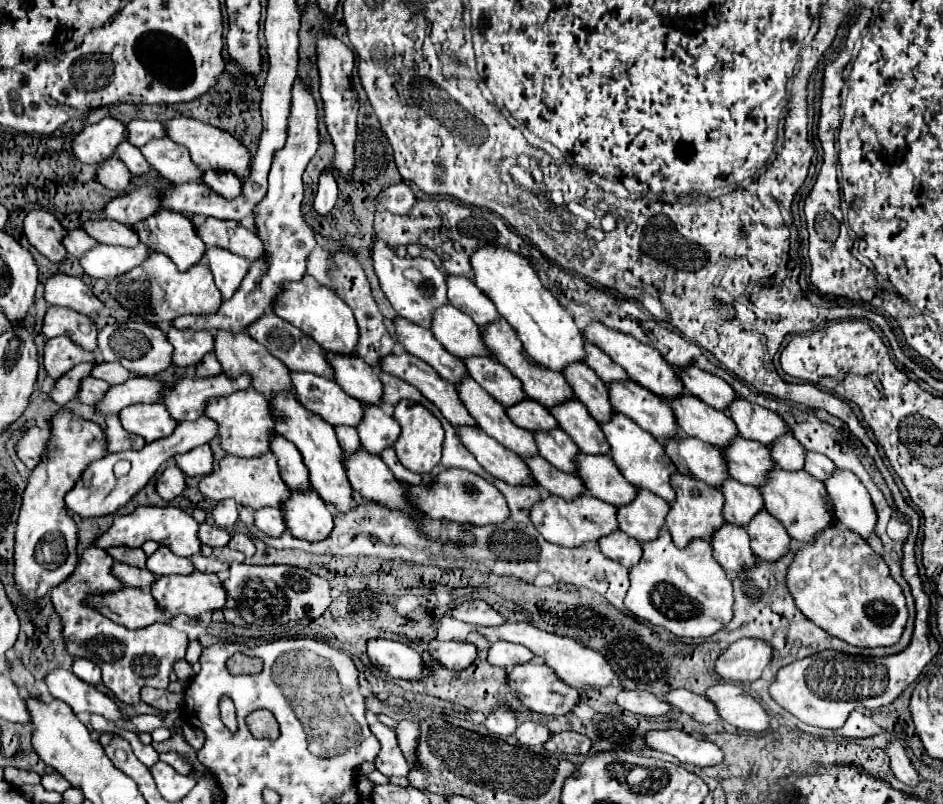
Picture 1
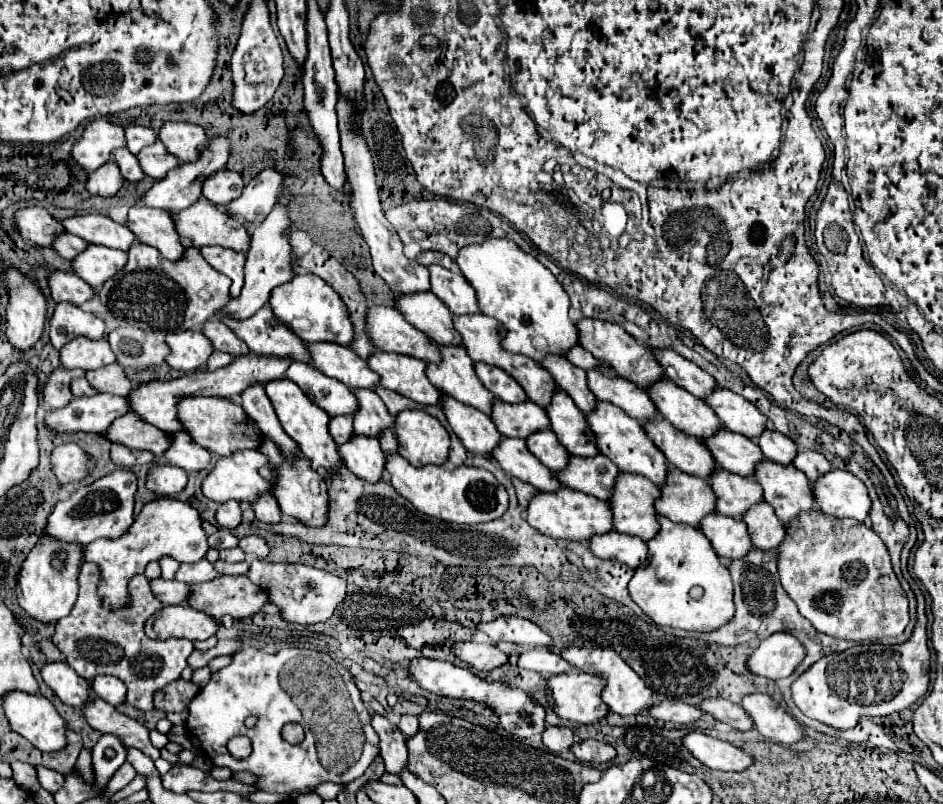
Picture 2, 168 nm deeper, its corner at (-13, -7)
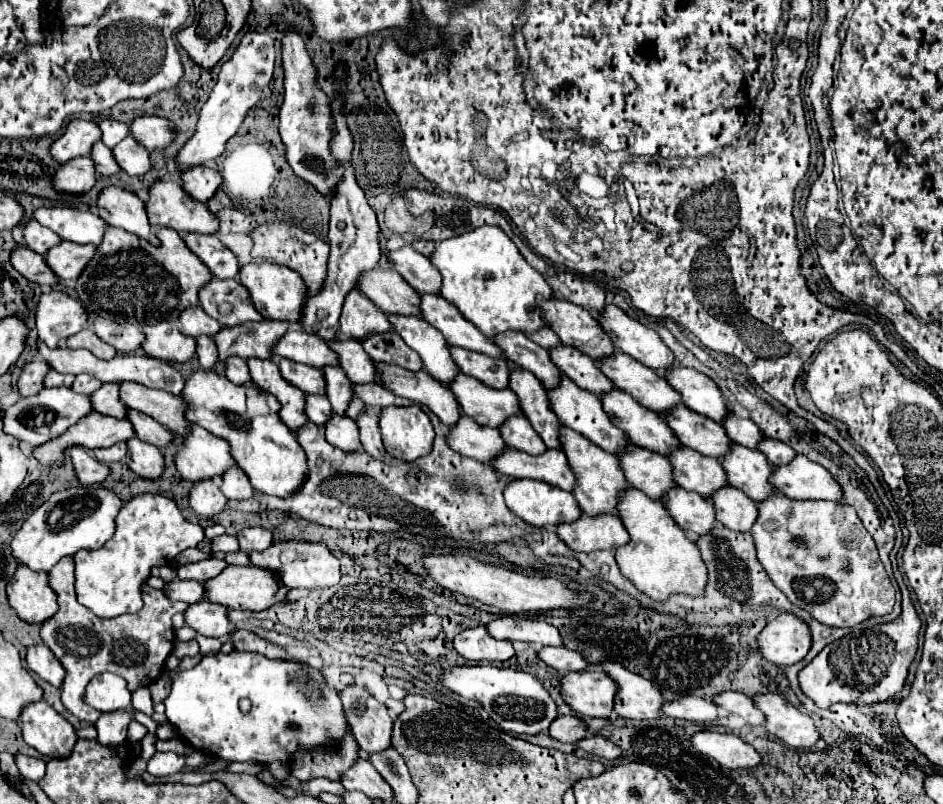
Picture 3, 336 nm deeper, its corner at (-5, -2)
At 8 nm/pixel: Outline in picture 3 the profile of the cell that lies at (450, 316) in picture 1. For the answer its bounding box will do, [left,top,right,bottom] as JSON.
[359,267,421,317]

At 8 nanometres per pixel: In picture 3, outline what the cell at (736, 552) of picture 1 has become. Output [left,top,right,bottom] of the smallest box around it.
[661,487,717,535]

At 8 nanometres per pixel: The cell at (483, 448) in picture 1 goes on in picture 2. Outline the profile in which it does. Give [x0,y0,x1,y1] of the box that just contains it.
[439,392,503,456]

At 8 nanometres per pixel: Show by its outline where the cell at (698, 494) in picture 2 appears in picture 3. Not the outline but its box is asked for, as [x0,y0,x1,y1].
[619,445,677,501]

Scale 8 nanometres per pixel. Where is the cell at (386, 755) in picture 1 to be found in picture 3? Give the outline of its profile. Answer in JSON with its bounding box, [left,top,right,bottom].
[341,685,393,753]

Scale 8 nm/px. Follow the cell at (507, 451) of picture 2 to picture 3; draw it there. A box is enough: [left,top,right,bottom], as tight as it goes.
[447,417,507,463]

